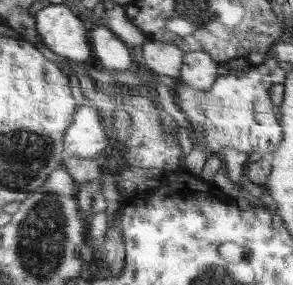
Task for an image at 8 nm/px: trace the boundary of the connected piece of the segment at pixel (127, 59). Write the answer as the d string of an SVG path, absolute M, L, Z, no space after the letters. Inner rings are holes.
M107 27L94 28L91 42L90 46L96 53L97 63L101 69L120 74L133 66L128 46Z

